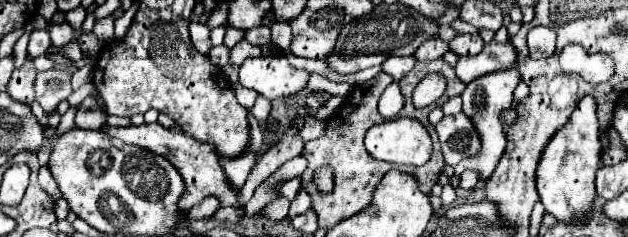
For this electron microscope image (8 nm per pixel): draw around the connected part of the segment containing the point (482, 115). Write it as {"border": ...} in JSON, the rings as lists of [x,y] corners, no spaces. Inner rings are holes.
{"border":[[[511,65],[511,69],[495,71],[495,73],[489,73],[489,75],[483,75],[483,77],[479,77],[479,79],[471,81],[471,83],[467,85],[467,89],[461,93],[461,97],[463,97],[463,113],[469,115],[471,121],[475,123],[475,127],[477,127],[477,131],[479,131],[479,135],[481,135],[483,147],[481,147],[481,151],[479,151],[477,157],[465,159],[465,161],[461,161],[461,163],[455,167],[459,173],[465,171],[465,169],[473,169],[479,179],[489,179],[489,177],[491,177],[495,165],[499,163],[499,159],[501,159],[501,155],[503,155],[503,151],[505,151],[505,143],[507,143],[507,141],[505,141],[505,133],[503,133],[503,125],[501,125],[501,121],[499,121],[499,111],[511,107],[511,103],[513,103],[513,89],[517,87],[519,79],[521,79],[521,77],[519,77],[517,67]]]}

